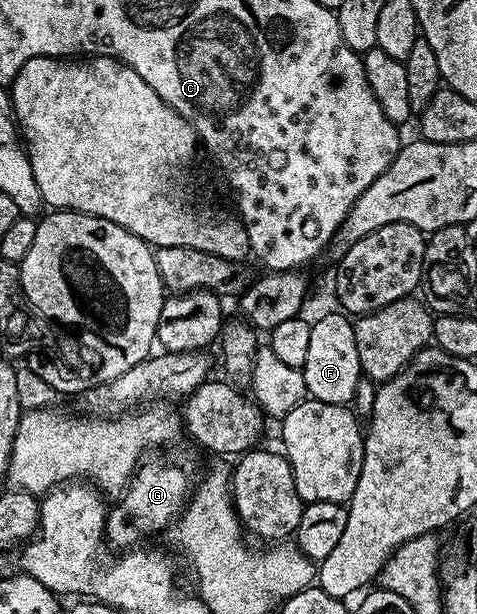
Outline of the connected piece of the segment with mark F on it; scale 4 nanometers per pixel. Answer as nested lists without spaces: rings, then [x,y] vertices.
[[[335,312],[312,321],[310,344],[303,368],[304,382],[311,400],[348,405],[361,376],[358,343],[354,343],[353,322],[343,312]]]

